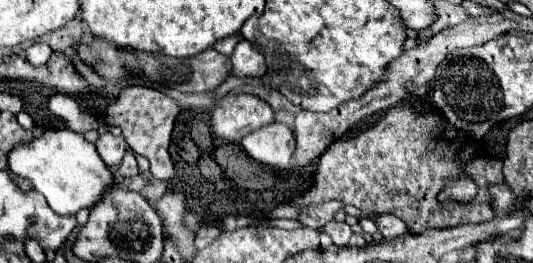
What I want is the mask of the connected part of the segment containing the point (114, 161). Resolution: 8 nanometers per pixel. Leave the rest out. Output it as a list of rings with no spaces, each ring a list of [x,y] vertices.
[[[105,133],[99,137],[99,141],[95,143],[99,157],[103,159],[103,163],[109,169],[117,169],[125,151],[127,151],[127,143],[123,137],[113,137],[111,133]]]

